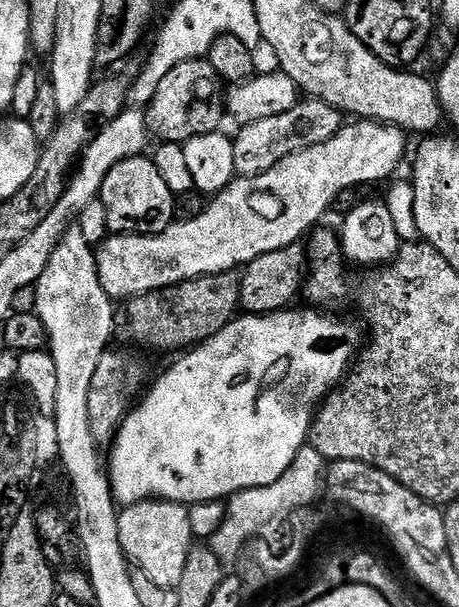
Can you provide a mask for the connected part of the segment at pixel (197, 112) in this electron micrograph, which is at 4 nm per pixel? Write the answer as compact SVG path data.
M207 58L188 60L175 65L158 86L151 104L146 108L148 129L157 140L166 143L189 143L194 137L211 131L220 131L220 122L226 119L226 99L220 95L220 74L210 65Z

